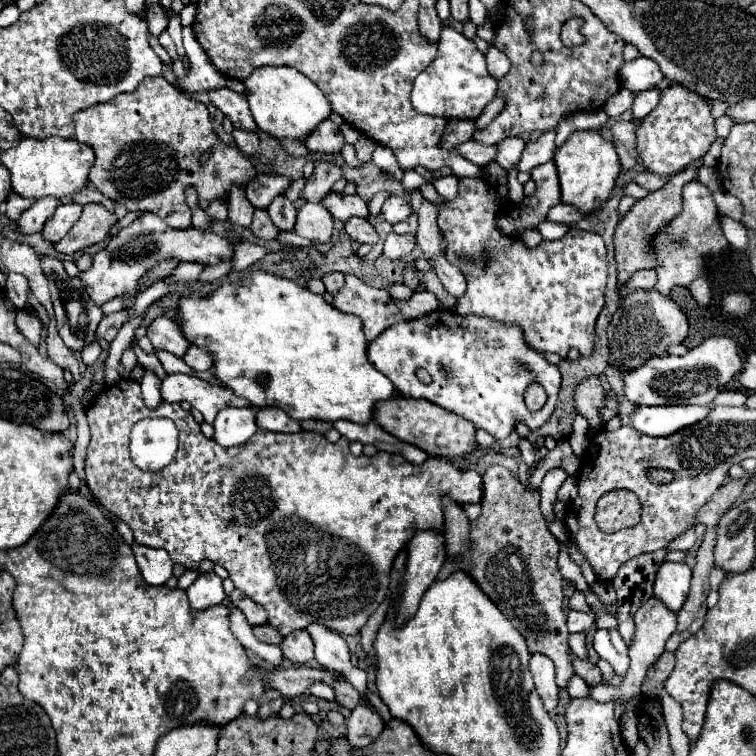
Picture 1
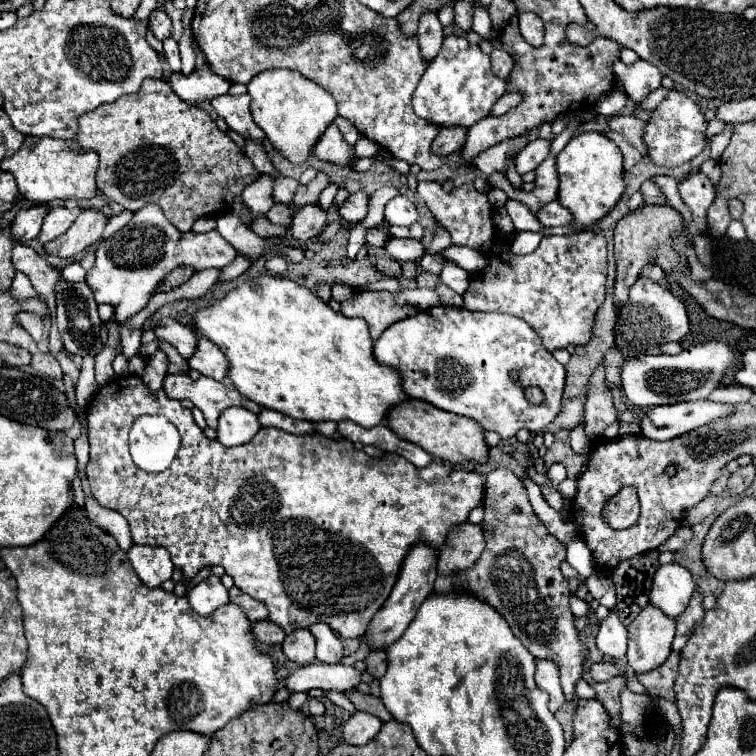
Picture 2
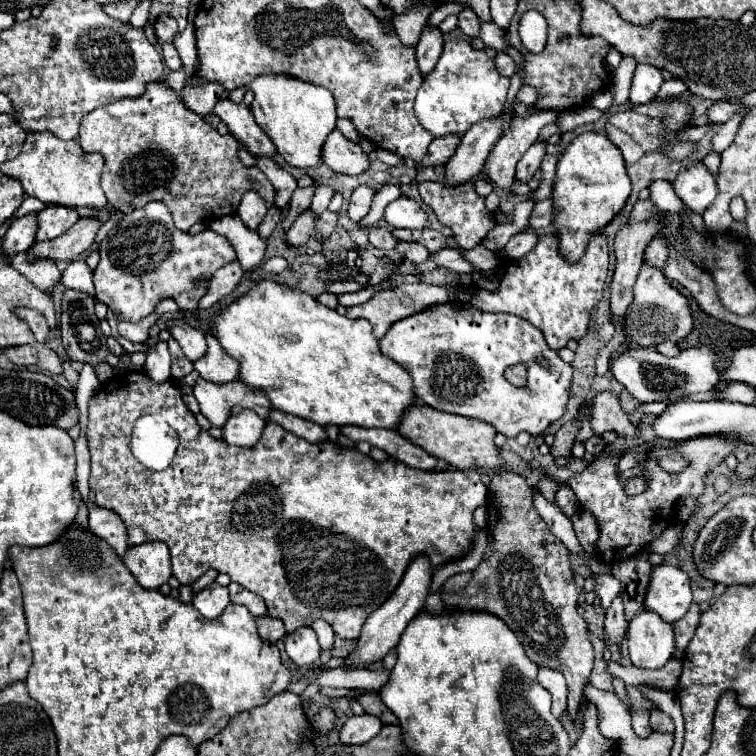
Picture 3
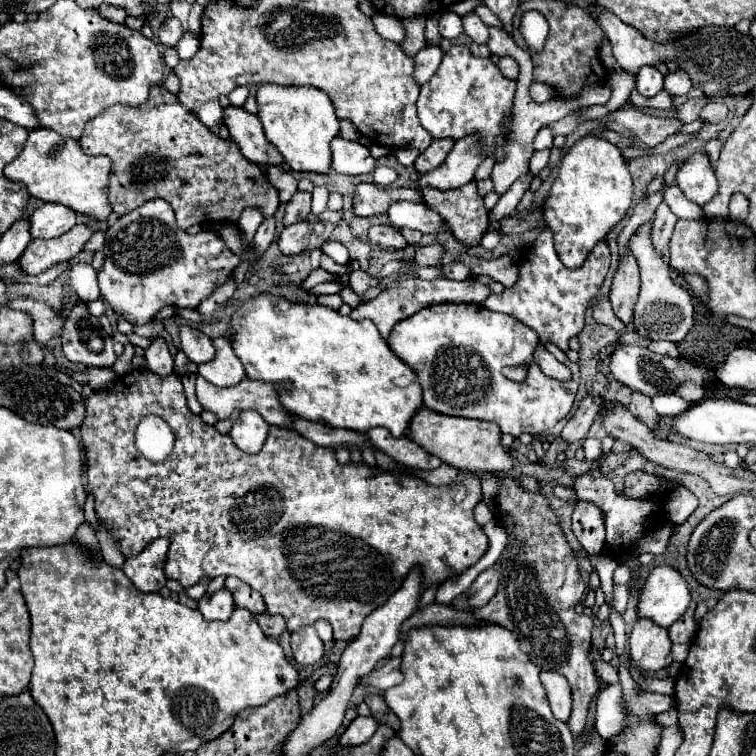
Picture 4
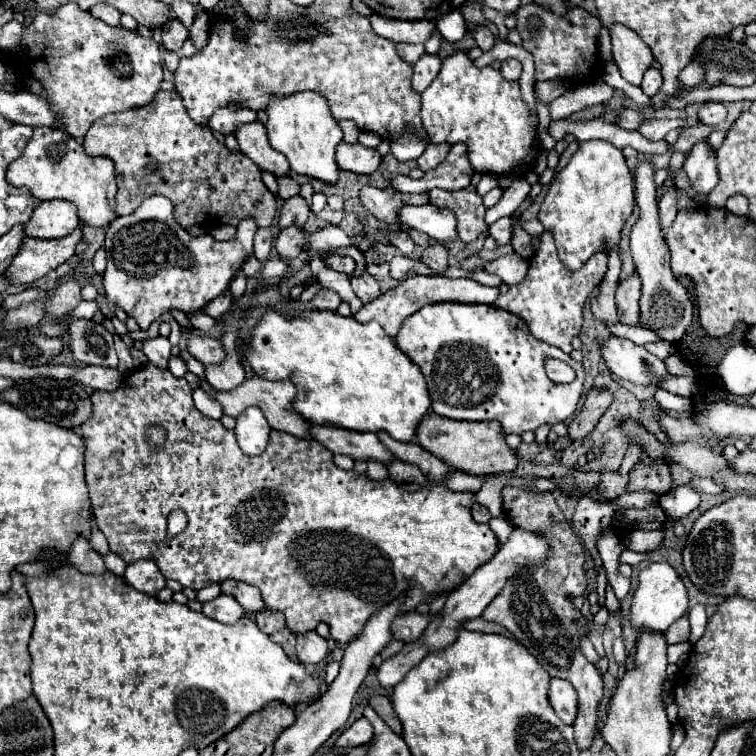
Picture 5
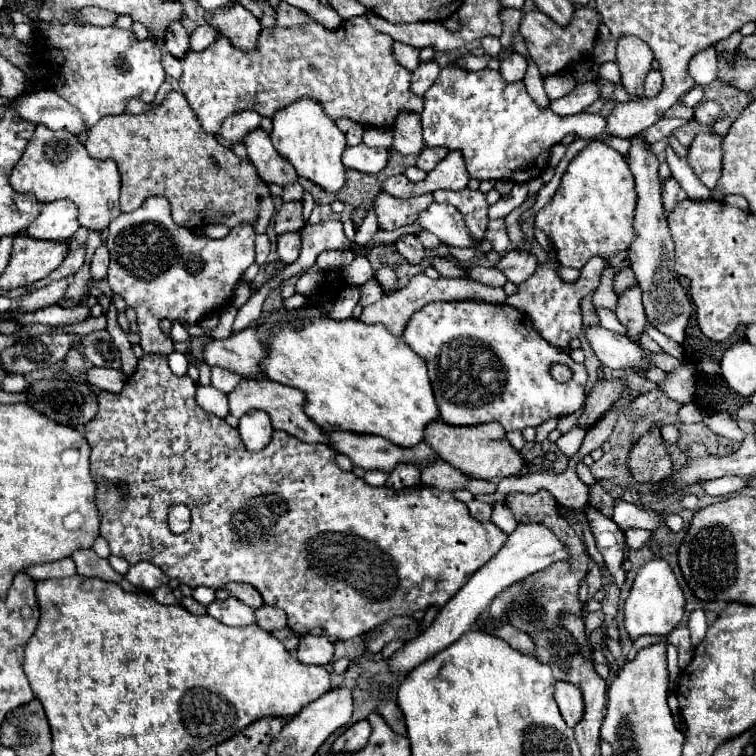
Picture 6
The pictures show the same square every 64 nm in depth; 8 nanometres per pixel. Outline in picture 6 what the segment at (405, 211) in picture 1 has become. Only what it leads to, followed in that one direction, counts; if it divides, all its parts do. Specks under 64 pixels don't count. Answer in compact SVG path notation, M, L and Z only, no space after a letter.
M433 202L432 206L418 212L416 224L422 230L436 234L444 244L458 248L474 244L474 240L468 236L468 230L464 228L462 214L452 205Z

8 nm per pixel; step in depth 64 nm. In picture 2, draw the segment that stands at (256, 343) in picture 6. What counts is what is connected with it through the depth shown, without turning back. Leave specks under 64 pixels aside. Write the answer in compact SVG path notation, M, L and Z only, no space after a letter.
M162 318L160 324L154 328L154 334L158 342L172 344L182 358L192 356L192 348L196 348L196 342L198 342L198 336L192 332L192 328L172 318Z

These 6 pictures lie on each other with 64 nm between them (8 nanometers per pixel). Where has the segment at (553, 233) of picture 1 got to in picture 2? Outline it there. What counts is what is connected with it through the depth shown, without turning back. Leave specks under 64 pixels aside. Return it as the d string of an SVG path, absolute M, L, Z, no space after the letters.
M506 200L504 208L508 210L508 214L510 214L510 218L512 218L514 226L516 226L516 232L520 232L520 230L532 230L532 232L538 232L542 236L548 236L548 228L542 226L538 222L538 218L522 202L518 202L518 200Z

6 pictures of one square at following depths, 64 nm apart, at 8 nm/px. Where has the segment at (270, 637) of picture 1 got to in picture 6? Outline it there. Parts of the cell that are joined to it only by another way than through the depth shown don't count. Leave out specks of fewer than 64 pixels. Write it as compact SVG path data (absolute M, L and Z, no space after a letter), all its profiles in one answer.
M262 606L254 614L256 614L256 624L266 632L274 632L274 630L286 628L286 614L280 608L276 610L276 608Z

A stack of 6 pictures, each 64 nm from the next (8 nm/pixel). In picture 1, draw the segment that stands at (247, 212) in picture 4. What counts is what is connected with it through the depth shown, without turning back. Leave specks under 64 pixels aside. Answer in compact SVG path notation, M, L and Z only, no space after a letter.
M258 174L248 186L246 186L246 198L252 202L254 208L268 208L268 204L276 198L276 196L282 196L290 186L292 186L292 178L290 176L264 176L264 174Z

